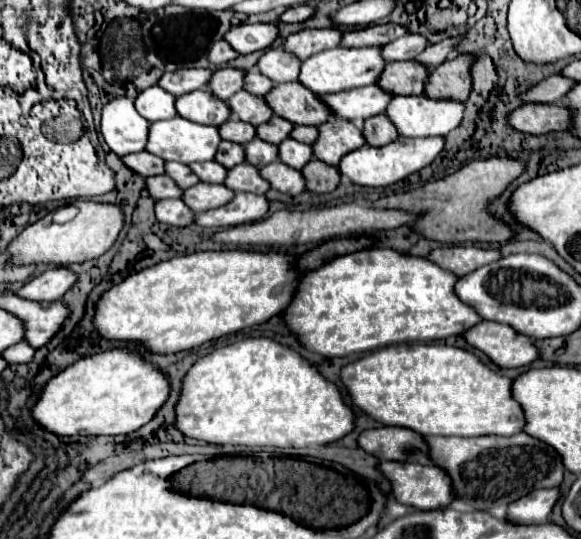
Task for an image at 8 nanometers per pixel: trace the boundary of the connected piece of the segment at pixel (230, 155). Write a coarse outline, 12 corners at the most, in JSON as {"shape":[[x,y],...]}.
{"shape":[[222,140],[216,160],[234,168],[246,160],[244,146]]}

